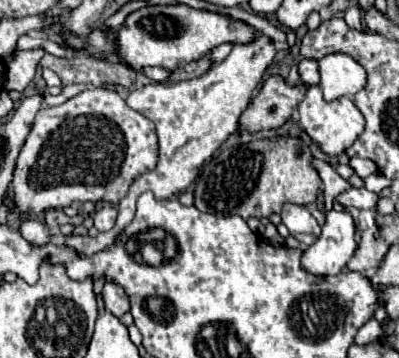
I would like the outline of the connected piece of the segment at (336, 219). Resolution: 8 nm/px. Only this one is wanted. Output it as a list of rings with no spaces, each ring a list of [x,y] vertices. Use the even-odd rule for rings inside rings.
[[[330,211],[326,213],[326,225],[322,227],[320,237],[308,245],[302,251],[302,269],[308,273],[314,273],[316,277],[328,277],[328,275],[338,275],[344,265],[350,261],[350,257],[356,251],[356,239],[354,239],[354,221],[348,211]]]

